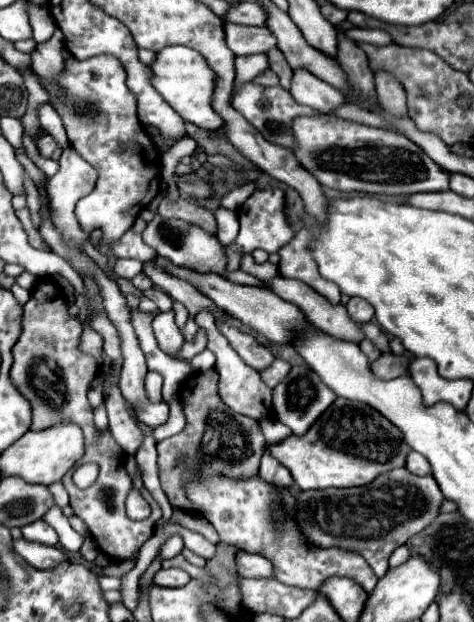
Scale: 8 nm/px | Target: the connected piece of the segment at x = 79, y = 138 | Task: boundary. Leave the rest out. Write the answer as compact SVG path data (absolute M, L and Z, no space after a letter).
M104 54L104 56L88 58L82 62L76 58L68 58L64 64L66 64L66 70L56 82L58 88L66 90L64 98L58 96L58 90L54 88L52 82L46 82L46 80L40 80L40 82L50 92L50 104L62 116L70 144L86 162L90 162L98 170L98 182L96 182L94 190L88 196L80 198L80 202L76 204L76 218L80 222L80 228L86 234L92 234L92 230L98 228L104 234L104 242L114 242L132 226L132 222L138 218L140 210L144 210L150 204L150 200L158 194L162 158L158 154L158 148L152 144L150 136L146 134L146 130L142 128L142 124L136 116L136 94L132 94L132 90L128 90L126 70L114 56Z

